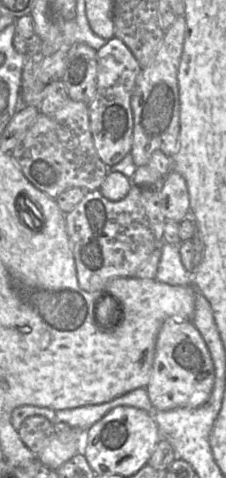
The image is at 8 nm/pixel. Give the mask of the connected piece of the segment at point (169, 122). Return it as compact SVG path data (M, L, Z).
M177 16L173 25L164 31L153 61L138 75L131 96L133 136L130 154L136 167L146 166L154 151L173 157L178 150L180 133L178 69L186 31L184 16Z

